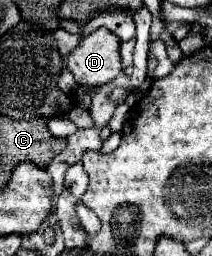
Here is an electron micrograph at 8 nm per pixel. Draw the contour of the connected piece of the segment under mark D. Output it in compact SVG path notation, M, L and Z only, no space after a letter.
M98 28L82 36L78 46L62 58L64 68L74 74L80 86L100 86L114 80L120 72L120 38L108 28Z

